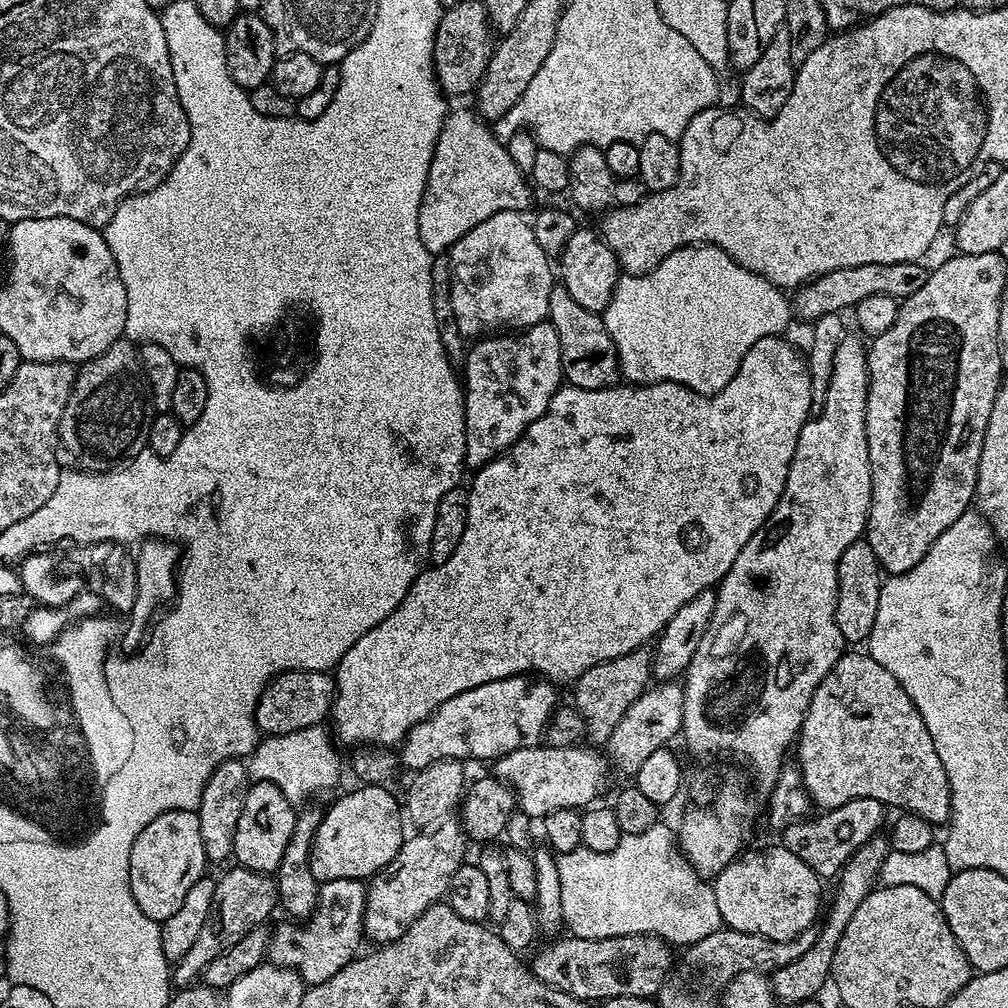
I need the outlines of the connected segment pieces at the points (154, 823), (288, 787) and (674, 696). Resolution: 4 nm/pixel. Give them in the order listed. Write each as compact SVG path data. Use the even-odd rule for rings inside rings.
M174 808L155 816L142 834L134 838L134 846L130 850L130 890L134 894L134 902L138 902L138 910L157 922L170 918L170 914L175 914L178 906L182 906L182 898L186 898L190 886L205 875L204 864L208 863L208 855L202 846L200 818L196 812Z
M325 725L306 727L291 734L272 735L263 737L255 751L247 759L248 775L254 781L268 781L278 786L286 798L293 804L314 795L316 792L332 789L340 780L340 758L334 748L331 733Z
M656 682L645 688L644 693L622 714L614 734L610 734L606 745L611 763L616 764L628 775L635 777L638 766L654 754L654 750L669 747L672 739L681 735L684 726L684 689L676 682ZM612 755L612 756L611 756ZM616 763L616 764L615 764Z

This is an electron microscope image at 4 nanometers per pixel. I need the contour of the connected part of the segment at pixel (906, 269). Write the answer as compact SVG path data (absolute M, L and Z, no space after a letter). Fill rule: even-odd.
M919 260L914 262L894 262L893 264L871 264L870 266L854 266L828 272L824 276L815 277L803 286L795 289L790 303L795 319L815 322L826 314L843 313L844 308L855 309L862 298L870 298L873 294L886 294L895 300L910 298L926 283L929 269Z

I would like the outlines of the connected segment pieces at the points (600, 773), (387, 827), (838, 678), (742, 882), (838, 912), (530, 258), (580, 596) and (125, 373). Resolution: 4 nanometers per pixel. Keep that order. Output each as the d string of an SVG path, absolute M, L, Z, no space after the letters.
M544 742L534 748L514 750L495 760L494 775L504 784L509 784L515 792L519 811L530 814L533 818L549 816L554 814L554 810L584 810L603 790L604 783L608 780L608 768L610 769L609 761L603 755L600 757L595 747L584 747L552 748Z
M378 784L357 787L353 792L346 793L341 800L334 801L328 812L326 808L321 815L308 859L308 865L317 882L338 878L371 878L392 861L394 854L398 854L404 844L406 831L404 832L401 801L399 804L387 792L387 787Z
M852 650L841 656L832 673L818 690L814 690L794 750L800 758L798 770L804 788L817 809L837 808L858 798L874 798L889 809L900 808L896 810L926 818L933 826L949 823L952 814L950 782L938 759L938 750L934 750L934 738L930 738L922 714L918 714L914 702L910 702L910 694L902 690L898 678L894 678L886 666L878 666L878 662L863 651Z
M782 846L764 848L761 852L748 850L731 860L714 877L718 914L722 914L724 919L723 927L732 928L735 932L758 934L771 940L792 940L817 923L822 912L820 884L821 877L817 876L814 870L810 870L810 866L806 866L806 862L798 858L798 854L790 854L790 850Z
M877 834L871 836L844 863L843 868L838 873L838 879L835 881L835 883L837 882L836 893L832 896L832 905L829 908L827 905L822 916L824 929L821 927L817 931L814 946L810 946L810 950L806 950L806 954L802 954L802 958L794 958L794 962L786 962L786 966L776 968L770 973L772 992L781 1005L798 1006L807 1000L817 999L821 995L819 992L824 987L829 987L832 967L834 966L834 950L838 950L838 942L842 938L850 918L854 918L854 910L858 910L858 906L862 906L862 898L866 898L866 894L870 894L872 889L877 887L878 881L881 879L880 871L883 868L883 863L886 862L889 851L890 845L887 839L883 835Z
M495 212L490 218L478 222L468 232L461 232L455 237L450 249L450 263L452 265L452 305L454 318L458 322L458 330L465 338L480 338L485 334L495 333L497 330L523 330L543 324L548 320L548 307L550 306L550 290L554 283L554 264L547 254L538 246L538 238L534 238L534 230L527 215L518 212Z
M783 335L767 336L758 342L754 342L754 346L750 346L750 350L746 350L746 358L742 358L742 366L738 370L738 374L734 374L731 382L713 396L699 396L694 390L674 382L624 386L628 388L613 386L611 388L599 388L599 390L582 390L571 386L561 386L554 394L554 398L550 398L550 406L546 406L546 410L537 420L530 422L528 429L512 443L511 448L503 456L497 456L495 460L484 465L483 468L475 469L473 476L476 477L472 480L472 488L467 489L468 517L466 518L466 530L462 530L462 542L458 542L458 550L454 550L454 554L450 554L450 558L446 558L444 564L425 567L419 578L410 586L406 598L402 598L400 605L386 618L382 618L382 622L378 622L378 626L374 626L374 630L362 634L362 638L358 638L358 642L354 642L354 646L350 646L350 650L346 650L346 654L342 654L342 658L336 663L334 669L336 698L332 702L330 713L330 724L334 729L335 739L340 744L342 742L352 744L351 746L399 746L404 743L405 736L415 724L422 722L430 714L434 714L434 710L438 710L438 706L442 706L442 702L454 698L454 694L462 694L462 690L474 690L478 686L486 686L486 682L498 682L502 678L539 674L543 679L551 680L557 685L571 685L579 676L586 674L586 670L590 670L607 660L630 654L635 648L645 647L649 642L655 641L656 637L660 635L660 631L666 626L666 622L670 622L670 618L674 618L674 614L678 614L678 610L682 610L682 606L686 606L686 602L690 602L690 598L694 598L694 594L702 594L702 590L707 588L716 588L730 570L730 566L734 566L734 558L738 558L738 554L742 554L742 546L746 546L746 542L750 542L750 538L754 538L756 531L763 524L768 523L774 506L778 506L778 498L782 498L782 490L786 486L786 474L790 474L790 462L794 458L794 446L798 446L798 434L802 434L802 426L810 419L812 402L811 374L808 372L808 361L802 352L800 354L794 345L787 344L784 339Z
M127 338L118 339L105 352L79 365L72 393L60 419L56 456L65 469L77 472L112 472L115 468L123 468L147 449L153 415L152 389L140 364L139 347Z

